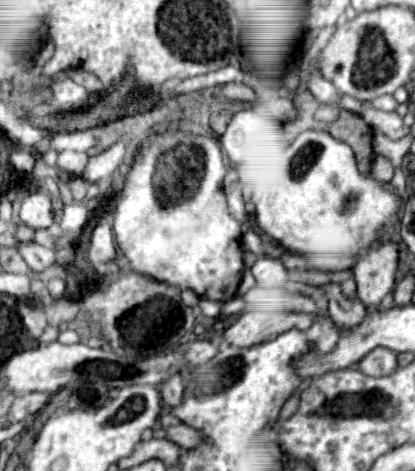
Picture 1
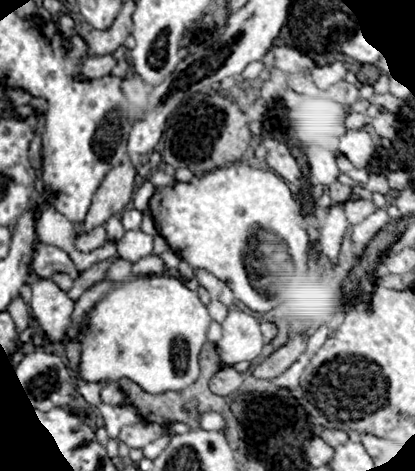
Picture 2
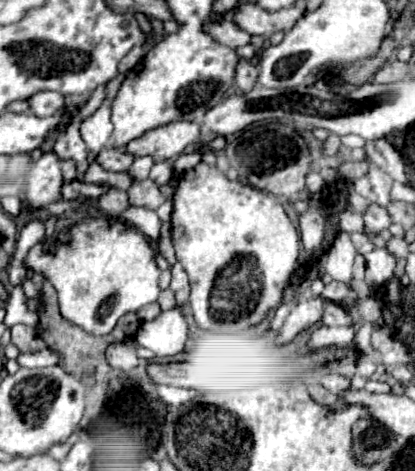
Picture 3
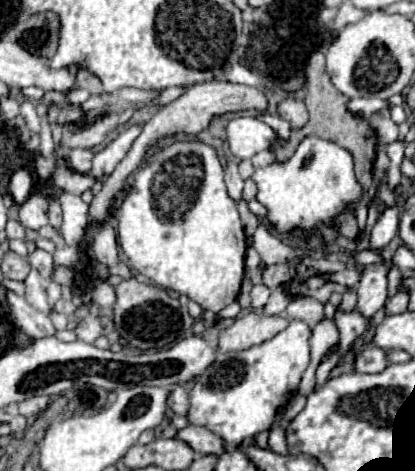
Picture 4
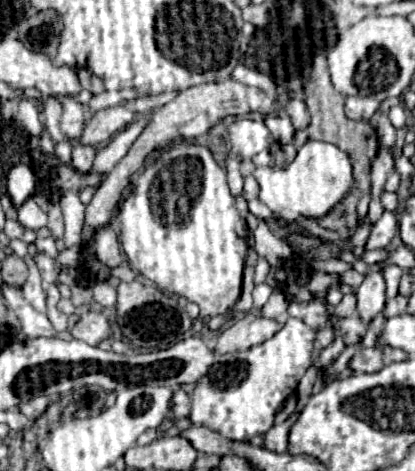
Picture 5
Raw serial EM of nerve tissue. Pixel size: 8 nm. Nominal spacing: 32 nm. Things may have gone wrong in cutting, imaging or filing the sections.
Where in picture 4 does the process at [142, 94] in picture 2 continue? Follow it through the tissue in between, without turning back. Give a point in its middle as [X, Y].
[179, 400]

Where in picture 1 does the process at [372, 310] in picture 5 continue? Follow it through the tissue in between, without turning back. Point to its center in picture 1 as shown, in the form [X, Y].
[376, 270]

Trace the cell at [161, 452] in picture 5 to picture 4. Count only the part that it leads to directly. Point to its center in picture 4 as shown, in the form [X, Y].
[173, 455]

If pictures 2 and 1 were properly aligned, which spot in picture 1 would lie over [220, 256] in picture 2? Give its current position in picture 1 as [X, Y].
[211, 212]

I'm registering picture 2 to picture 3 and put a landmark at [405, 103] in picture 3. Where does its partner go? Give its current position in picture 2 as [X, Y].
[270, 6]

